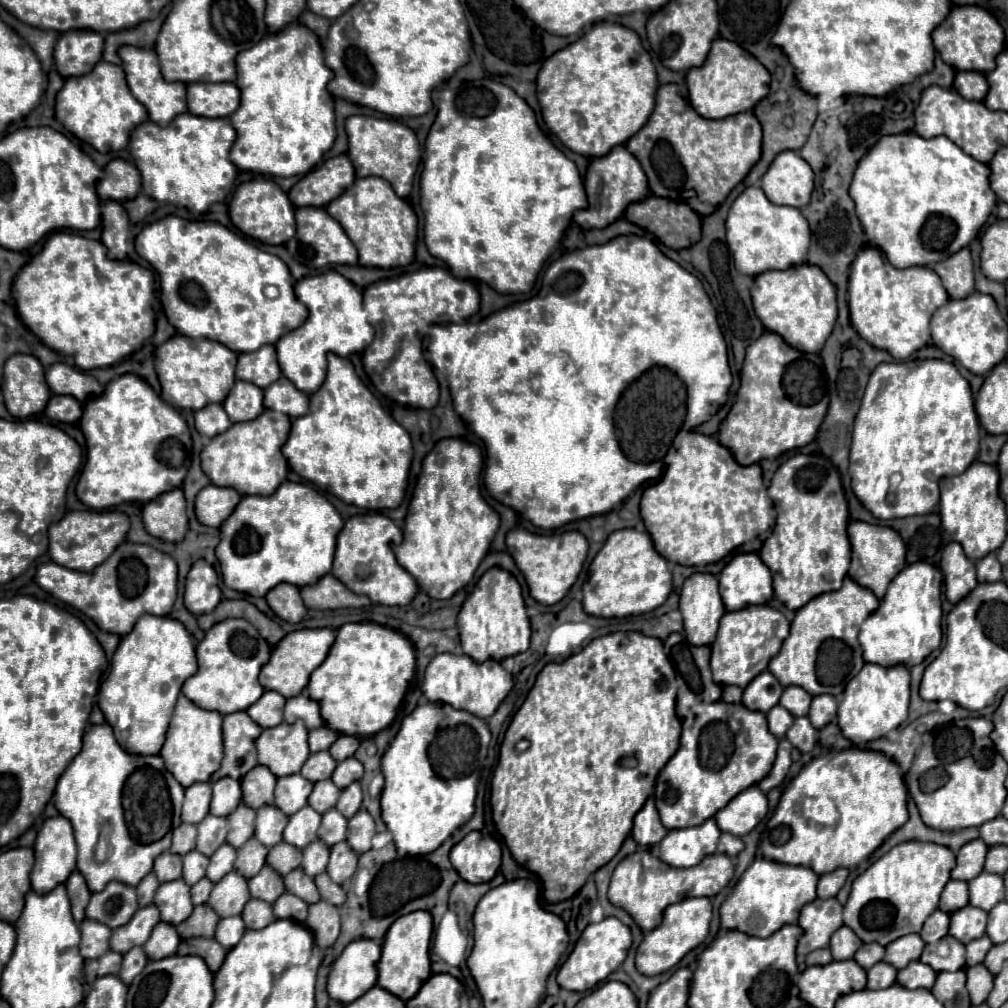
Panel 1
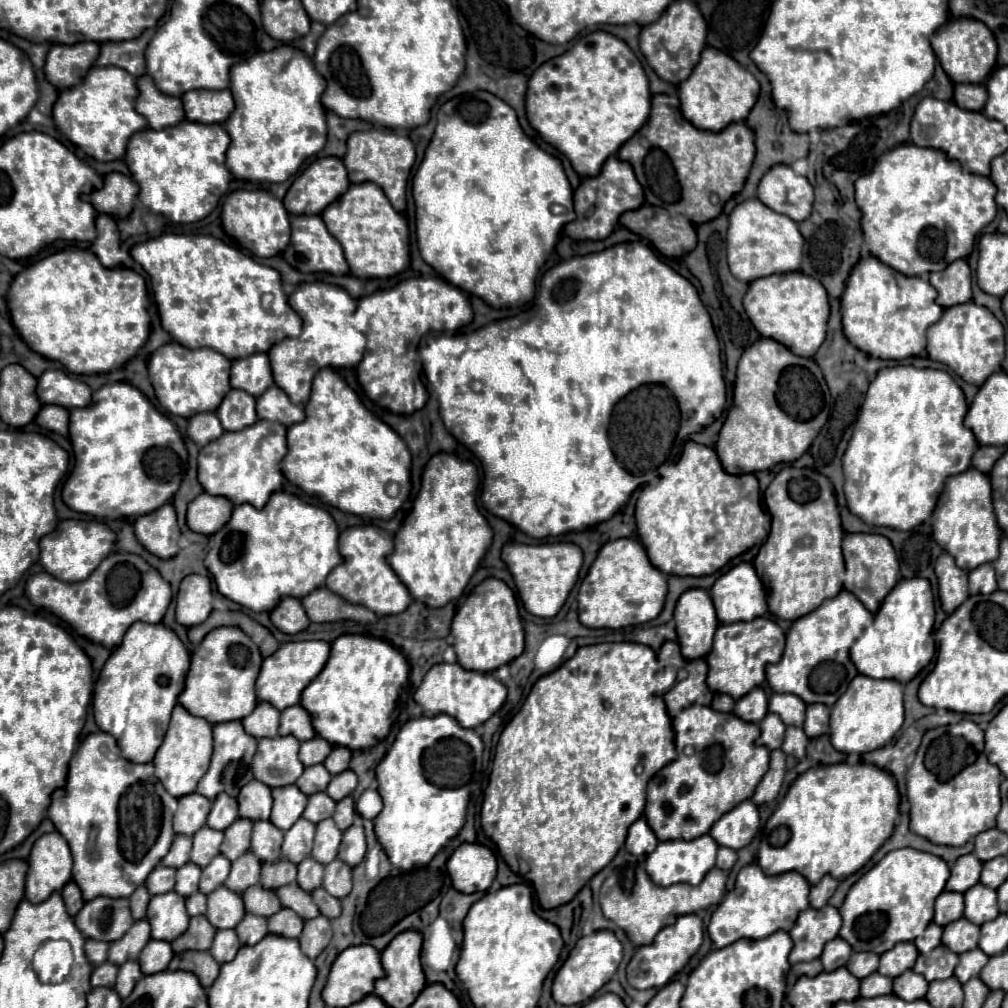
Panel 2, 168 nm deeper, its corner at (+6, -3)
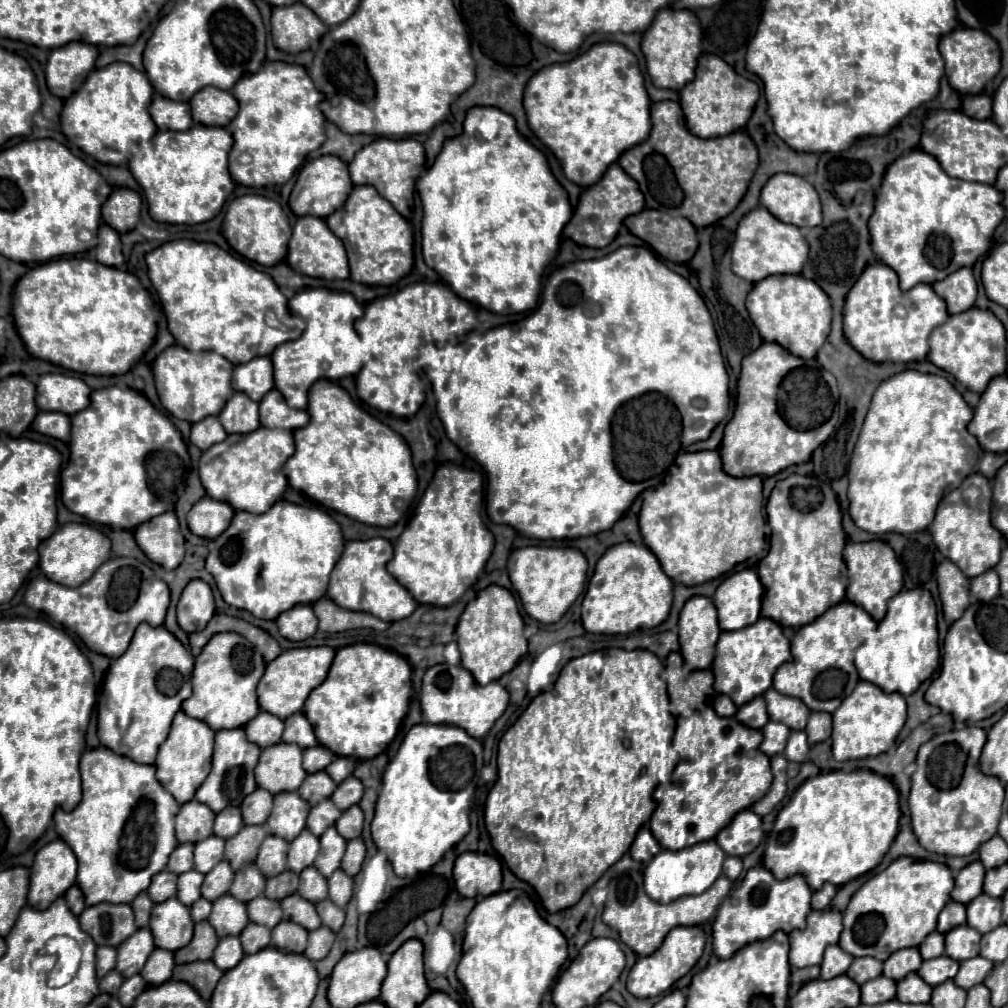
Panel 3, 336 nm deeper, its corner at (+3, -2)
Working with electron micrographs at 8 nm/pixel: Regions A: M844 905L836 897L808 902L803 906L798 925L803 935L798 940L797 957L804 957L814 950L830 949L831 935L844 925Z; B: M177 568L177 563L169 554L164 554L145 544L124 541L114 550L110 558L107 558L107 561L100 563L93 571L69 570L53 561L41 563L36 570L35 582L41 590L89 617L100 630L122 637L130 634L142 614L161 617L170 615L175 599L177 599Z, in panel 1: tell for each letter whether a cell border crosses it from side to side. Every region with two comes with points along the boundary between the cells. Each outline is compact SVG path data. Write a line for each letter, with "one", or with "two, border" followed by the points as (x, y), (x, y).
A: one
B: one

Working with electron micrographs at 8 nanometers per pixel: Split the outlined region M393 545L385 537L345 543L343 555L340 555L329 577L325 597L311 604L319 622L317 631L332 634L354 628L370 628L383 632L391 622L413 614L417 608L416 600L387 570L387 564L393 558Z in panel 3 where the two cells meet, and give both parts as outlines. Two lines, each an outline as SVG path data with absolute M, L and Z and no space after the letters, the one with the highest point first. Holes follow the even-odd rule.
M385 537L347 541L343 555L340 555L332 569L325 597L340 608L352 612L367 612L384 622L396 622L411 616L417 608L416 600L387 570L387 564L393 558L393 545Z
M322 597L321 600L311 604L311 606L319 622L317 631L322 633L341 633L344 630L354 628L370 628L374 631L383 632L390 626L389 622L376 619L376 616L371 616L367 612L352 612L340 608L327 597Z

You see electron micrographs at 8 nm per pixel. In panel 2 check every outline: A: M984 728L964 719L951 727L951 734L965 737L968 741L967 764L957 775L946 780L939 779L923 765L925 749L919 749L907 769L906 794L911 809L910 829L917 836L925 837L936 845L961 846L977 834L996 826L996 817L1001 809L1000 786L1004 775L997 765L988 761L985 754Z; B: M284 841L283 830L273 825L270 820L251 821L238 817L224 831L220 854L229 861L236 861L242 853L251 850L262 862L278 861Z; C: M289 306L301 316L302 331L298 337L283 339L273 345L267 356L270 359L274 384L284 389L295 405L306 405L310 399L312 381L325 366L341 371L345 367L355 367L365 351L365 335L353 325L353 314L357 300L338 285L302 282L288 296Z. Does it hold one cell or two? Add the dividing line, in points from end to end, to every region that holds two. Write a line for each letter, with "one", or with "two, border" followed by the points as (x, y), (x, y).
A: one
B: two, border (253, 821), (249, 837), (250, 849)
C: one

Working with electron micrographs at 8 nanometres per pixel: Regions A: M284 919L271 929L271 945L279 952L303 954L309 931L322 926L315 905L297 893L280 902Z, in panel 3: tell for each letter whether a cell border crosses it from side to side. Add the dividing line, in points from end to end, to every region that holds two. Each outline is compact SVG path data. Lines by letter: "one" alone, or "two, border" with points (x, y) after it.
A: two, border (284, 919), (291, 919), (308, 931)

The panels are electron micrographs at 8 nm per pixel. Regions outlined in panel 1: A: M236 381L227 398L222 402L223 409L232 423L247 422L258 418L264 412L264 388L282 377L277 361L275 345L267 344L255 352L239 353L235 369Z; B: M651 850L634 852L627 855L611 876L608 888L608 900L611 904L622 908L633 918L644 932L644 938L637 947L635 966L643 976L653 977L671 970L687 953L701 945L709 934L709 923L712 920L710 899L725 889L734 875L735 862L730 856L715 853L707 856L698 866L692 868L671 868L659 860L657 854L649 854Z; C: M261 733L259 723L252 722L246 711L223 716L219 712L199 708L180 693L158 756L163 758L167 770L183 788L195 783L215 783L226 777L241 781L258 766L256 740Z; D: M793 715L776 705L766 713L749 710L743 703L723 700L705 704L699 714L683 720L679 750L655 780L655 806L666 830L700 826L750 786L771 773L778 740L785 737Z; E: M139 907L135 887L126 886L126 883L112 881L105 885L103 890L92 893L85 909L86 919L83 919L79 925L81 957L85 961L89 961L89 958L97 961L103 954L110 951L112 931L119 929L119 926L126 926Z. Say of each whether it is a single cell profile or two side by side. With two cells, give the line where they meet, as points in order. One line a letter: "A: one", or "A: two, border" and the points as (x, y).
A: two, border (236, 379), (250, 381), (263, 389)
B: two, border (710, 898), (703, 896), (684, 897), (672, 903), (663, 912), (659, 924), (644, 933)
C: two, border (223, 716), (221, 722), (223, 754), (218, 768), (210, 776), (210, 781)
D: two, border (766, 713), (767, 728), (778, 739)
E: two, border (86, 919), (99, 921), (111, 931)

